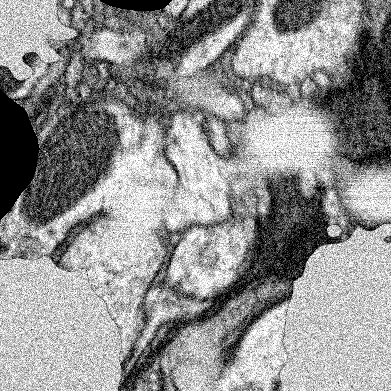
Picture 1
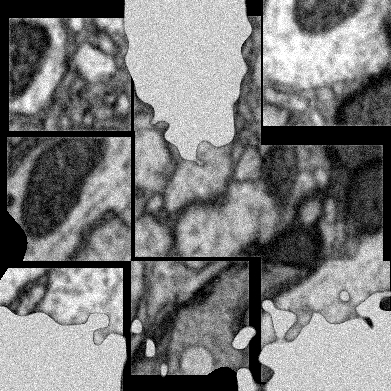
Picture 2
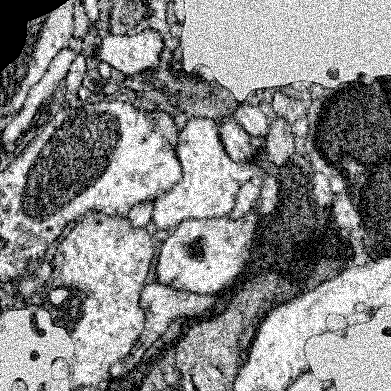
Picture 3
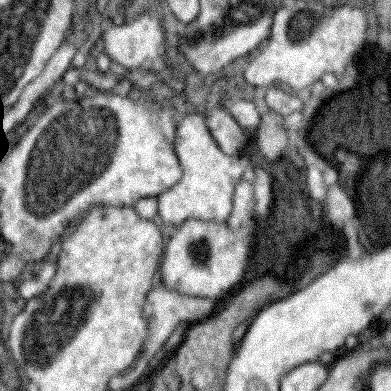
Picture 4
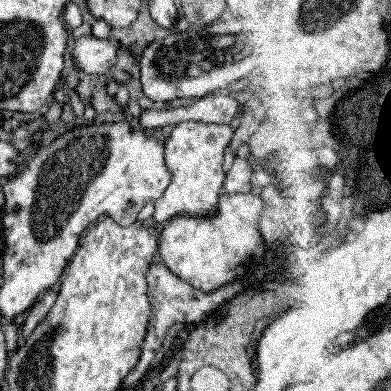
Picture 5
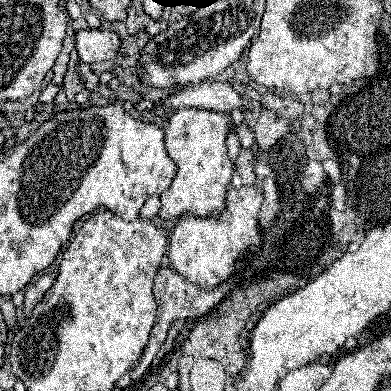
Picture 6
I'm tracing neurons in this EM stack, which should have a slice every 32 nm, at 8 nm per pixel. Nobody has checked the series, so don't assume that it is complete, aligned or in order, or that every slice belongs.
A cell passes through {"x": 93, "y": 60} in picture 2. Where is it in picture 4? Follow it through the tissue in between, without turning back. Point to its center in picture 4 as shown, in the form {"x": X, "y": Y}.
{"x": 138, "y": 45}

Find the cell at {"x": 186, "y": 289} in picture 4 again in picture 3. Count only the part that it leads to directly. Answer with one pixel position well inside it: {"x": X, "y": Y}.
{"x": 202, "y": 256}

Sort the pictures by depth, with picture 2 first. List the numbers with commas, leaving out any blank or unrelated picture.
2, 5, 6, 1, 3, 4

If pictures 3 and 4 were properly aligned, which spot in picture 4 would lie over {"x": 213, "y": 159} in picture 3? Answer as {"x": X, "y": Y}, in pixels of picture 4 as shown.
{"x": 207, "y": 154}

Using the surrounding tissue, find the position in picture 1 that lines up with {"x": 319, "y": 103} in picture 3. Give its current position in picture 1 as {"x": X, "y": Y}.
{"x": 308, "y": 98}

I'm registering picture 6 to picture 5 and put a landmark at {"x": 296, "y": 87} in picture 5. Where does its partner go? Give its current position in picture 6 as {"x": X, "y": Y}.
{"x": 298, "y": 92}

